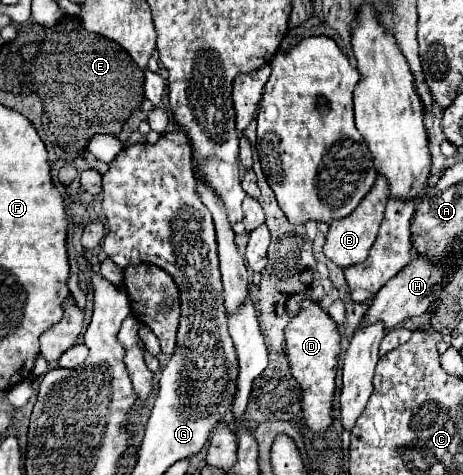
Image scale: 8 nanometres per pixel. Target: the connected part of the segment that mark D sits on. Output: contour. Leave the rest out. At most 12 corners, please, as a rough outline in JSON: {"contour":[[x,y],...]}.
{"contour":[[312,300],[284,330],[304,422],[334,422],[336,322]]}

